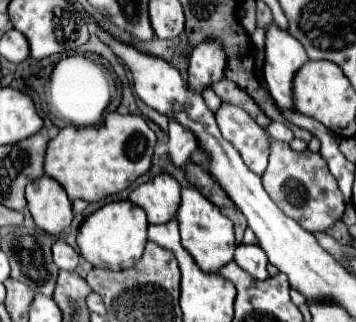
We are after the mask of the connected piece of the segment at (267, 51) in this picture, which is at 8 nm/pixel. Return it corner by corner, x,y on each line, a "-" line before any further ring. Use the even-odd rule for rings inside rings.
274,21
266,27
264,45
264,69
262,75
268,83
270,95
280,107
292,109
292,79
296,71
308,61
308,55
286,29
278,27

